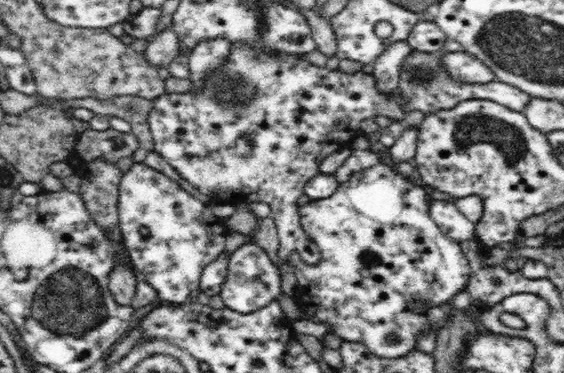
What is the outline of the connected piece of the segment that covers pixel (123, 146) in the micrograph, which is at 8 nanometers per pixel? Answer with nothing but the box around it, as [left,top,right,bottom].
[74,128,139,164]

